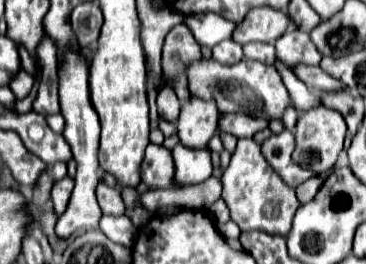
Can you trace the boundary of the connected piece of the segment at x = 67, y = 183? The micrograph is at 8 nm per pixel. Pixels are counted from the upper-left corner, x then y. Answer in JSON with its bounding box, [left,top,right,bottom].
[51,175,73,215]

